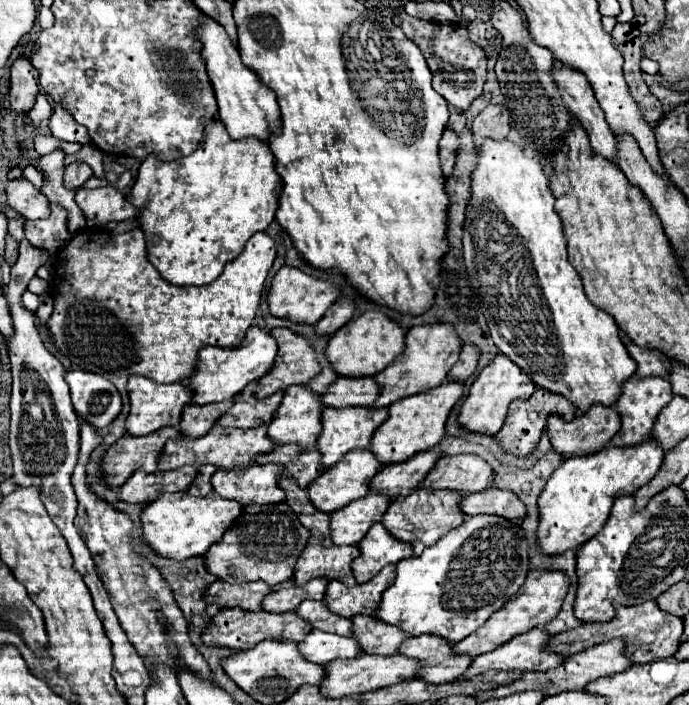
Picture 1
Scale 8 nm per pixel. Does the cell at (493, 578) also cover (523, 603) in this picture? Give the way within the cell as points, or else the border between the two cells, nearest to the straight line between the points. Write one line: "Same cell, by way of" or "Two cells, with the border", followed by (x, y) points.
Two cells, with the border (485, 623), (485, 621), (489, 620), (489, 617), (492, 617), (493, 613), (496, 613), (507, 601), (512, 600), (520, 592), (530, 570)

